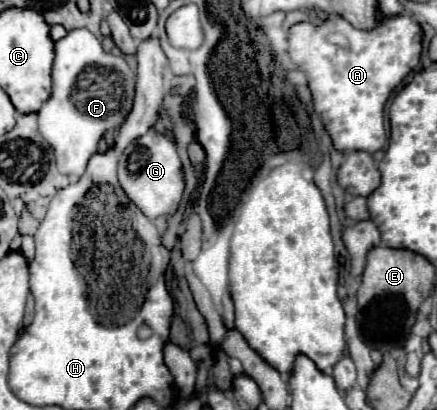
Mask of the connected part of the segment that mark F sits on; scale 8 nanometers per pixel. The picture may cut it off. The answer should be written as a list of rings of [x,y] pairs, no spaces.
[[[88,29],[68,31],[64,39],[56,41],[54,53],[52,95],[38,111],[38,127],[56,153],[60,173],[80,177],[88,159],[96,153],[104,131],[118,127],[128,115],[134,97],[136,73],[126,65],[122,55],[104,53],[100,41]]]

